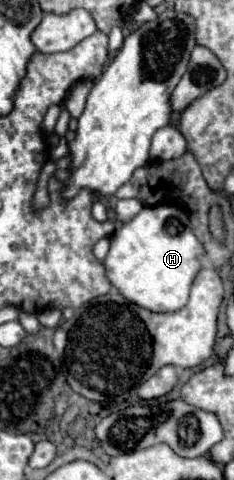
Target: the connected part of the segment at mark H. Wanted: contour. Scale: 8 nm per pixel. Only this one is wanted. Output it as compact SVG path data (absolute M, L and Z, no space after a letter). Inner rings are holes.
M156 205L156 207L144 207L134 219L116 227L116 231L110 237L110 249L104 259L104 267L108 281L130 303L136 303L154 313L172 313L186 305L190 285L202 267L202 255L204 255L202 243L192 233L190 219L186 217L186 213L176 205Z

